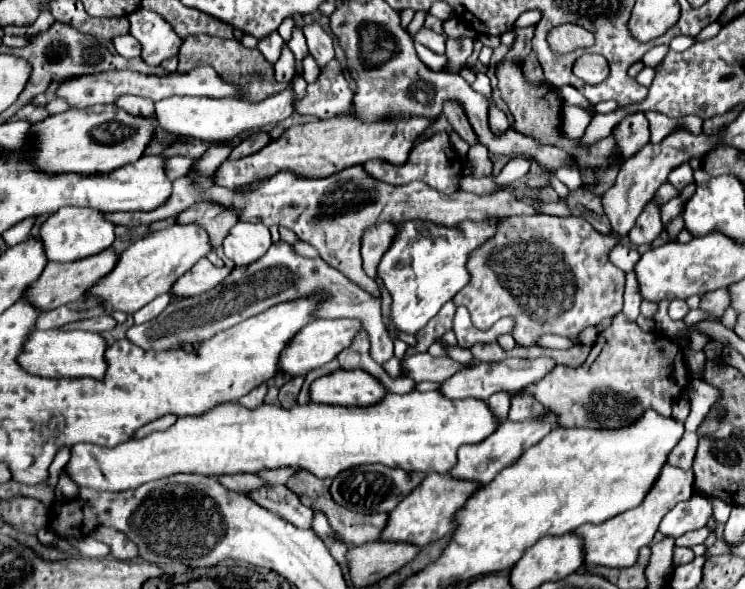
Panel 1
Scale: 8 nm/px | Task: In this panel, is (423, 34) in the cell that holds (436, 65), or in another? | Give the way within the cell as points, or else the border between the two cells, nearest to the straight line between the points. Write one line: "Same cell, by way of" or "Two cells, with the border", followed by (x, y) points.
Two cells, with the border (415, 42), (420, 43), (420, 45), (424, 45), (424, 47), (427, 47), (429, 50), (432, 50), (434, 53), (437, 53), (439, 56), (445, 54)

